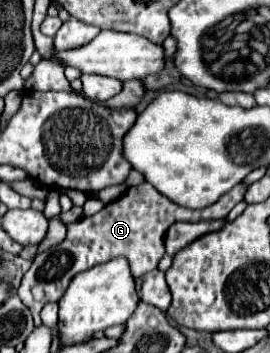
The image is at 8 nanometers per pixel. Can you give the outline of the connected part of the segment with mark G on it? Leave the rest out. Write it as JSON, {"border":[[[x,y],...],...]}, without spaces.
{"border":[[[141,183],[135,187],[129,187],[119,199],[107,203],[99,213],[93,217],[81,217],[75,223],[67,225],[67,237],[61,245],[39,253],[33,259],[31,269],[25,273],[21,287],[17,289],[17,295],[21,301],[31,309],[35,325],[41,325],[39,311],[43,309],[45,303],[49,301],[59,301],[71,283],[71,279],[81,273],[91,269],[93,265],[105,263],[115,257],[127,257],[131,265],[133,277],[141,277],[149,271],[153,271],[161,257],[165,255],[165,233],[167,229],[177,223],[177,221],[203,221],[203,219],[223,219],[227,213],[243,201],[243,195],[247,191],[247,185],[237,185],[237,189],[231,189],[225,193],[215,205],[209,205],[209,209],[183,209],[169,201],[165,195],[161,195],[153,185]]]}

